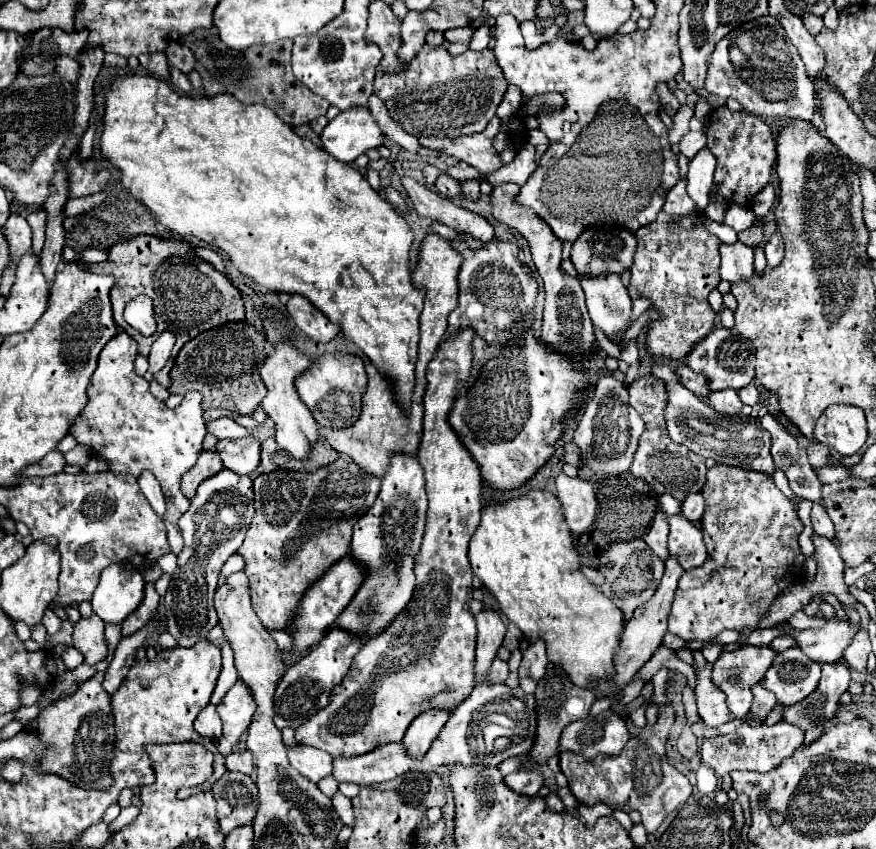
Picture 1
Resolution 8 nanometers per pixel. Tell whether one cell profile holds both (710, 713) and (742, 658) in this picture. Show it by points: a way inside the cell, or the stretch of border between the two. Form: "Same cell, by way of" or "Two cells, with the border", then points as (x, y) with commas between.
Two cells, with the border (713, 664), (712, 680), (716, 683), (716, 686), (719, 686), (726, 693), (726, 704), (728, 710), (730, 710), (730, 712), (732, 713), (733, 719)

